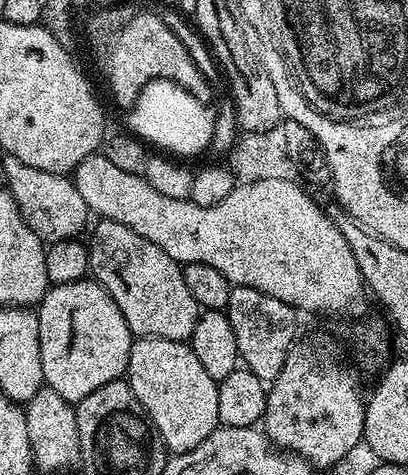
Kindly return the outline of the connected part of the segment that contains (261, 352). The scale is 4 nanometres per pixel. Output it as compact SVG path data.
M234 286L231 300L225 306L224 312L235 331L237 356L244 369L255 372L255 376L259 376L263 383L274 382L279 372L283 372L283 360L287 360L287 352L298 337L298 311L283 304L283 300L275 300L275 296L263 296L263 292L255 288Z

